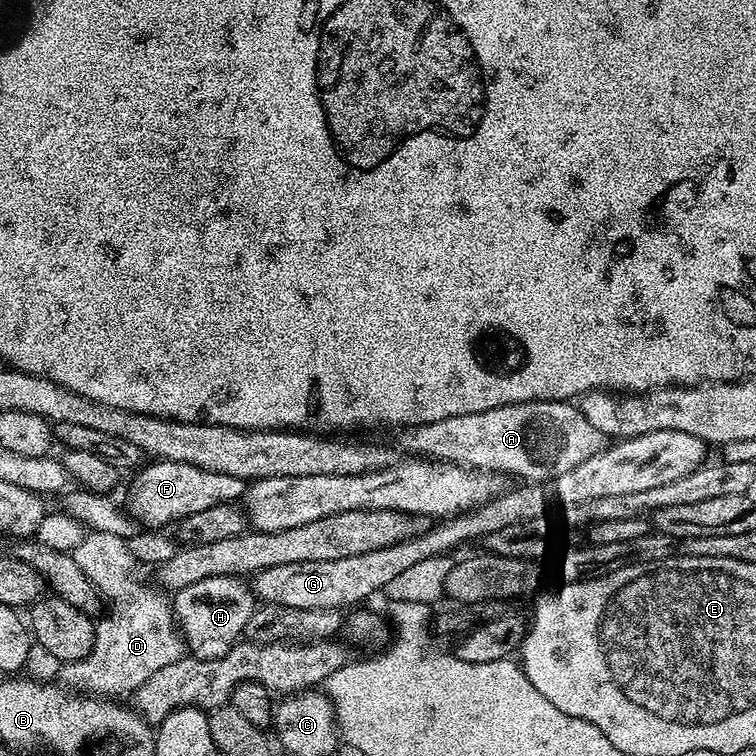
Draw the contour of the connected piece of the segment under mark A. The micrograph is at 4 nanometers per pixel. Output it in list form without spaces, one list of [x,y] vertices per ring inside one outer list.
[[[527,400],[517,404],[503,404],[497,408],[482,410],[478,414],[462,414],[405,428],[399,436],[399,451],[409,457],[429,458],[436,462],[457,464],[459,468],[503,474],[505,477],[521,476],[519,479],[524,482],[556,480],[562,474],[566,474],[566,470],[574,470],[574,466],[586,462],[586,458],[598,454],[606,447],[606,437],[603,433],[590,424],[586,414],[582,414],[575,403],[566,400]]]

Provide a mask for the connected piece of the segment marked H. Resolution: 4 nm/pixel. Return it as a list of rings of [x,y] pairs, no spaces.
[[[215,576],[202,578],[202,582],[194,582],[194,586],[186,586],[171,597],[172,615],[176,617],[178,631],[186,645],[187,651],[198,660],[222,658],[241,639],[244,631],[249,631],[252,615],[258,611],[258,600],[253,589],[248,588],[238,576]]]

